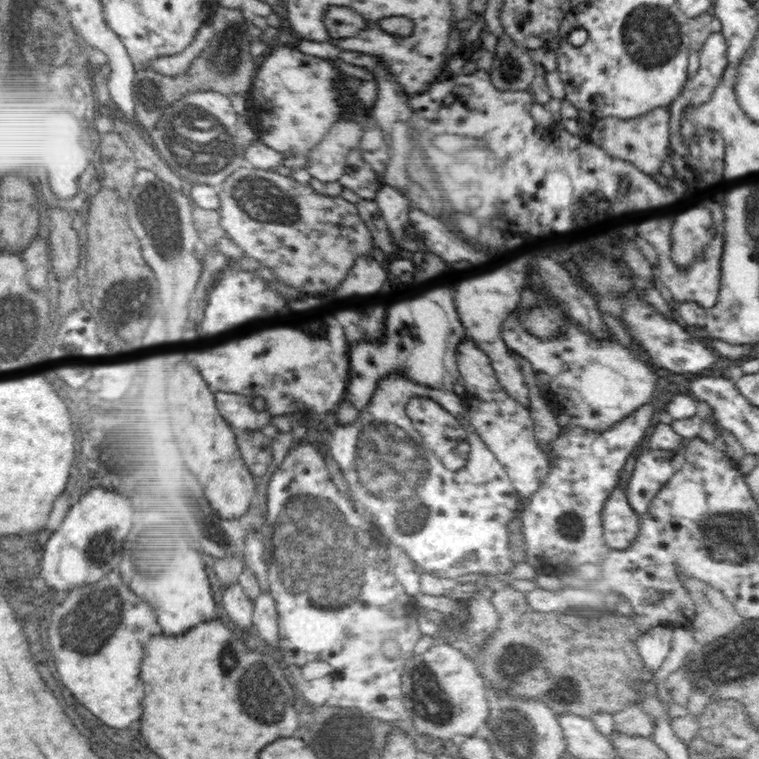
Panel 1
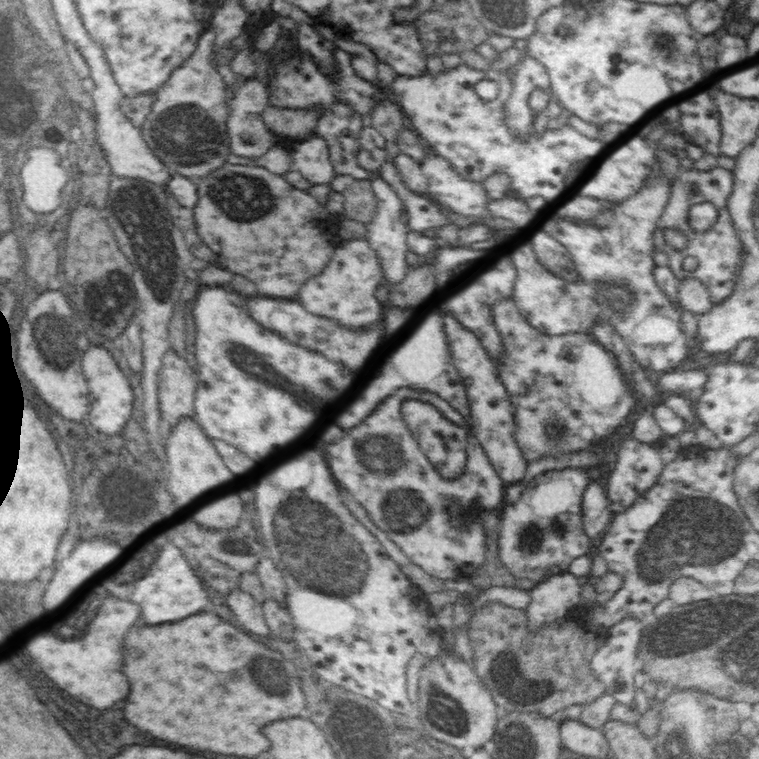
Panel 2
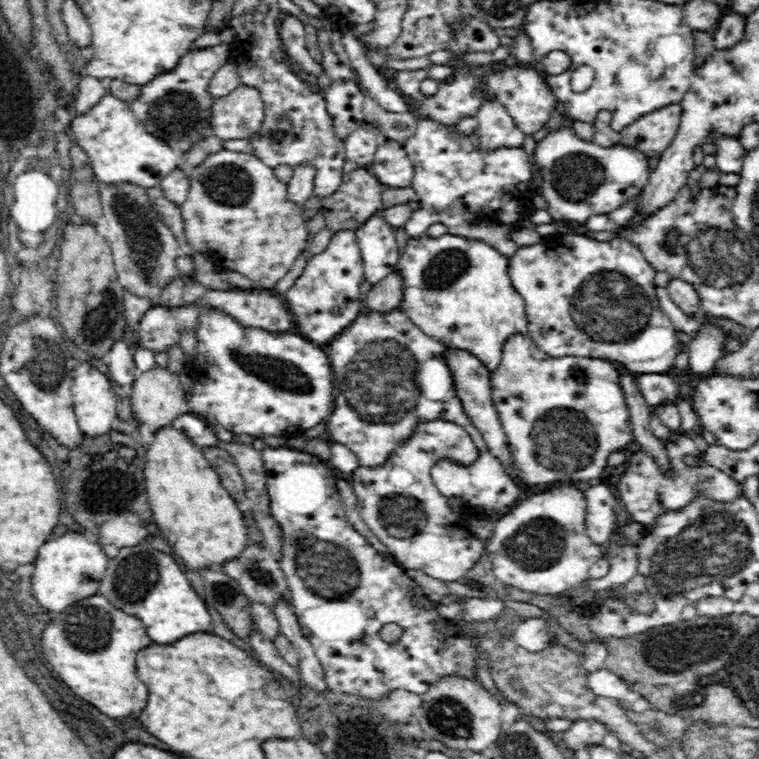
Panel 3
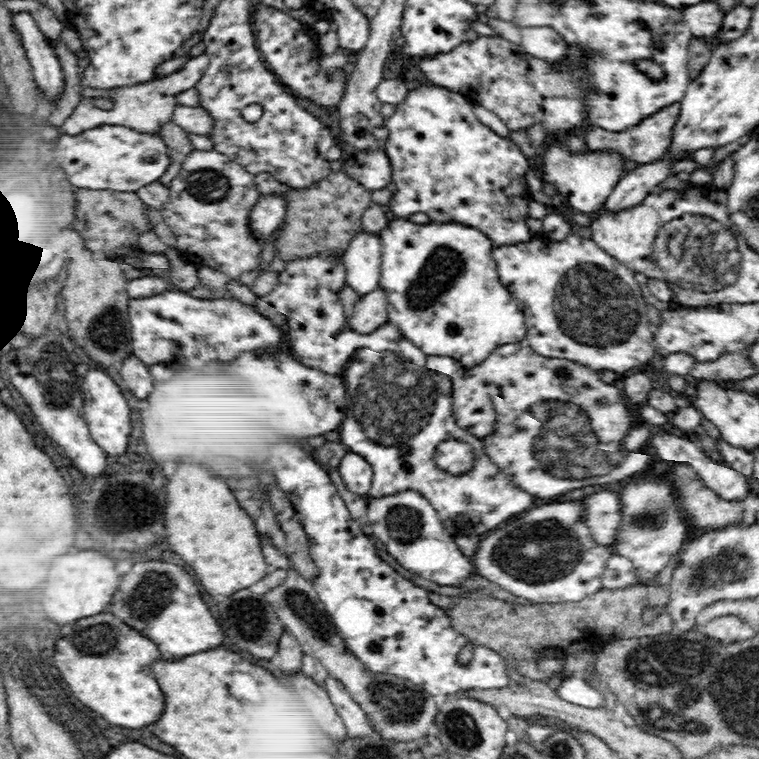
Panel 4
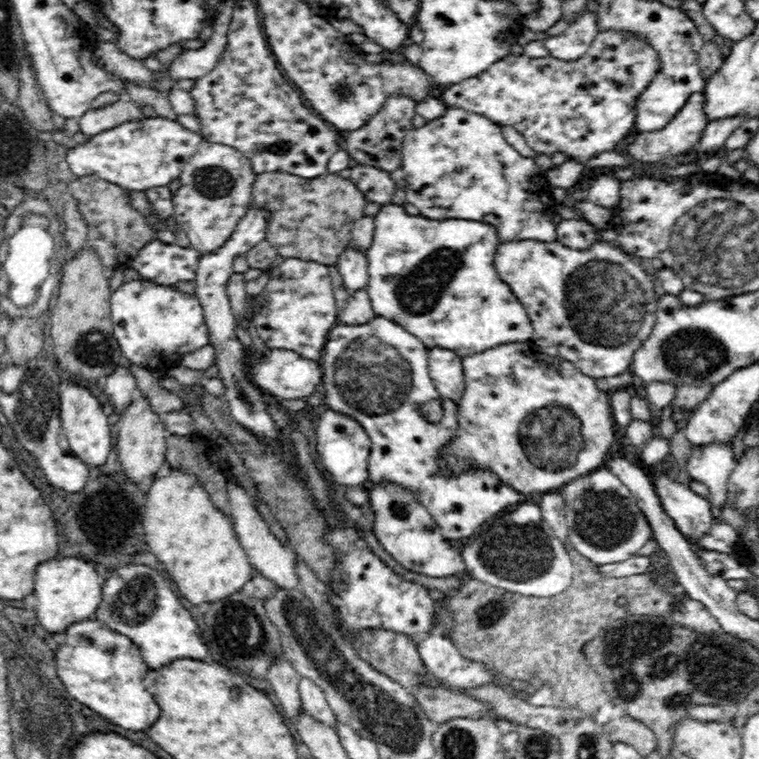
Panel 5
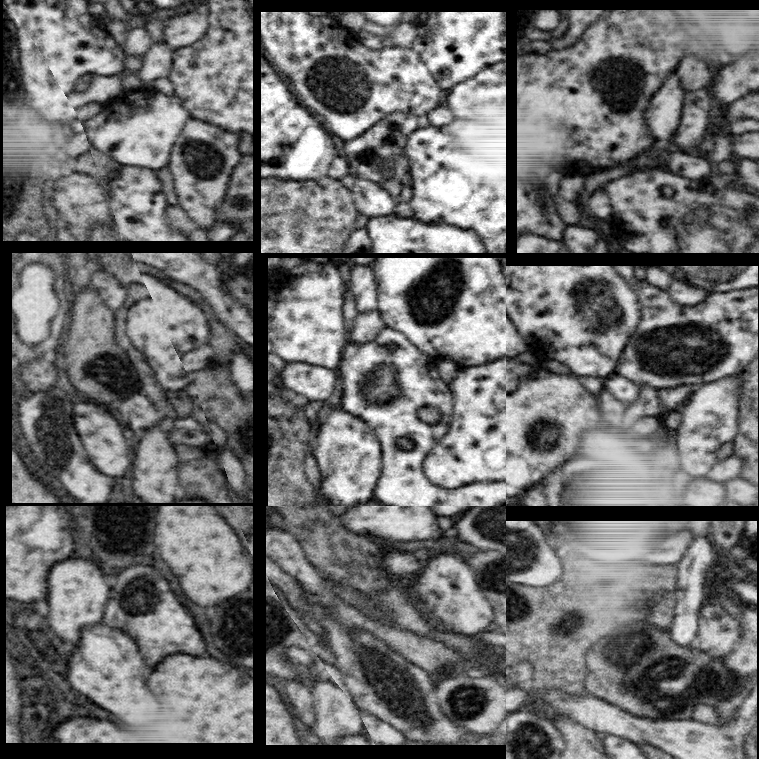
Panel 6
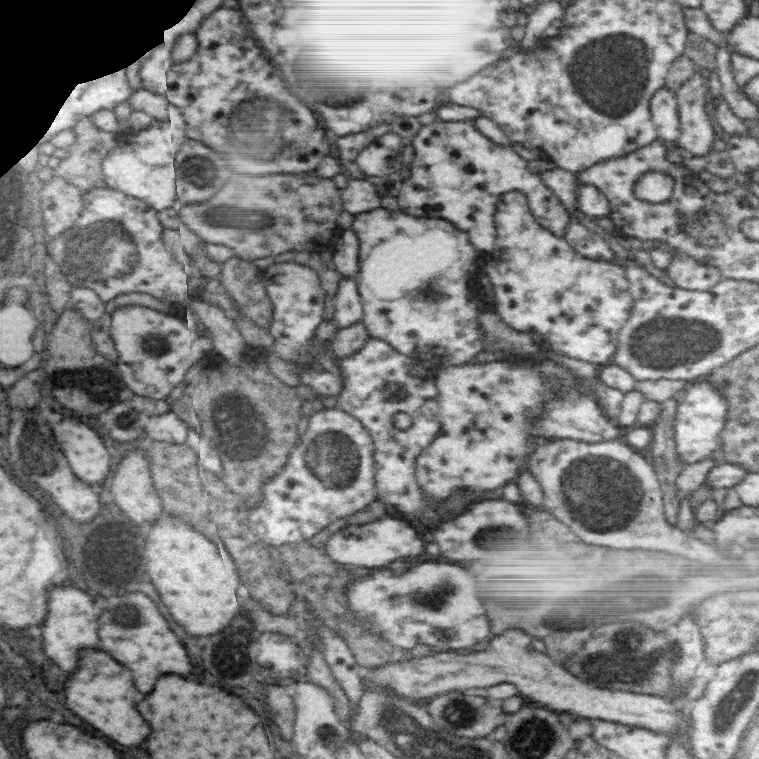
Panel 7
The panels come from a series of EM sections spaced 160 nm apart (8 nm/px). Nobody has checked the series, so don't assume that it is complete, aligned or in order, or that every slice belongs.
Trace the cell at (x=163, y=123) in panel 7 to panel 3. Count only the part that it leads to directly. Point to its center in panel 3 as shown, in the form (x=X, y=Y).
(x=119, y=147)

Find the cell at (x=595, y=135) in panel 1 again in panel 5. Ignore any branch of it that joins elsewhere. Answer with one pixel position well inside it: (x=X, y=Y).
(x=683, y=132)

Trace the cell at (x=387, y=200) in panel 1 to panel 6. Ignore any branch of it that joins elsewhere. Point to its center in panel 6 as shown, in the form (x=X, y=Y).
(x=363, y=283)

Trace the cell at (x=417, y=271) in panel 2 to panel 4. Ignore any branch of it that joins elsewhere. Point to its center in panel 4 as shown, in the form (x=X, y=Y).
(x=370, y=313)

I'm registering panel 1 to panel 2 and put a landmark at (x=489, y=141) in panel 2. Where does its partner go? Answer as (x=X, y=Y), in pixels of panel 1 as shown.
(x=494, y=159)

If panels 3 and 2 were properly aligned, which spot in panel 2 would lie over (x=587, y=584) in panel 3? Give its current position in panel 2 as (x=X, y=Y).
(x=574, y=578)

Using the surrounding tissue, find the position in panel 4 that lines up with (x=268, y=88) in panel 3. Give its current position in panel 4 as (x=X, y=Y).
(x=254, y=93)

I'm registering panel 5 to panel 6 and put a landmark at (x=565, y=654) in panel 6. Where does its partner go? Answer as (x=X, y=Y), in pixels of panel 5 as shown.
(x=563, y=656)

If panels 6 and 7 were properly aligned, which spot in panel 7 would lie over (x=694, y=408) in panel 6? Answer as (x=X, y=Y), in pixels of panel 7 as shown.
(x=700, y=398)

